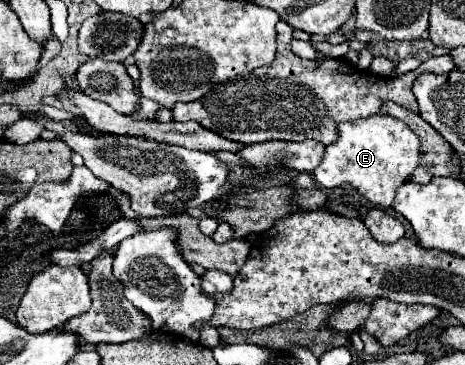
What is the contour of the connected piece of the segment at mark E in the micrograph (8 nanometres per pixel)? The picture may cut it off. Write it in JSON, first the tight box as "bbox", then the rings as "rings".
{"bbox":[314,115,420,207],"rings":[[[376,115],[354,123],[338,125],[338,139],[326,147],[322,163],[314,169],[314,181],[322,187],[352,185],[358,193],[380,207],[390,207],[394,191],[408,181],[420,165],[420,141],[416,133],[402,121],[390,115]]]}

